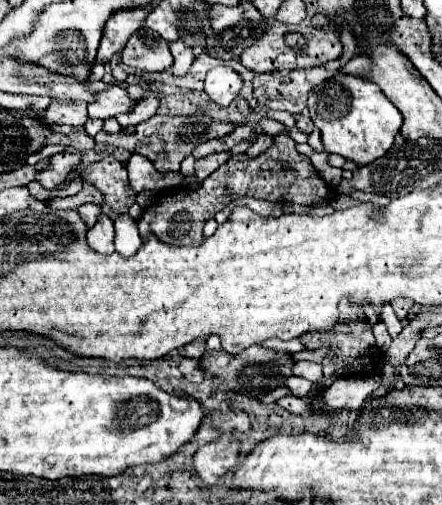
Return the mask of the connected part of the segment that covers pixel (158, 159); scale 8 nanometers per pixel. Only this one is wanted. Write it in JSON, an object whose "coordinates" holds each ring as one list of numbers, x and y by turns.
{"coordinates":[[193,113,193,115,155,115,149,121,143,121,137,125,137,133,117,133,117,135,109,135,109,133,99,133,95,139,99,143,107,143,111,147,121,147,127,149,129,153,139,153,143,157,147,157,155,169,159,173,169,173,169,171,179,171,181,169,181,161,193,153,193,149,203,143,203,141,211,141,211,139,221,139,227,137,229,133,233,133,237,125,235,123,223,123,223,121,213,121,209,115,205,113]]}

